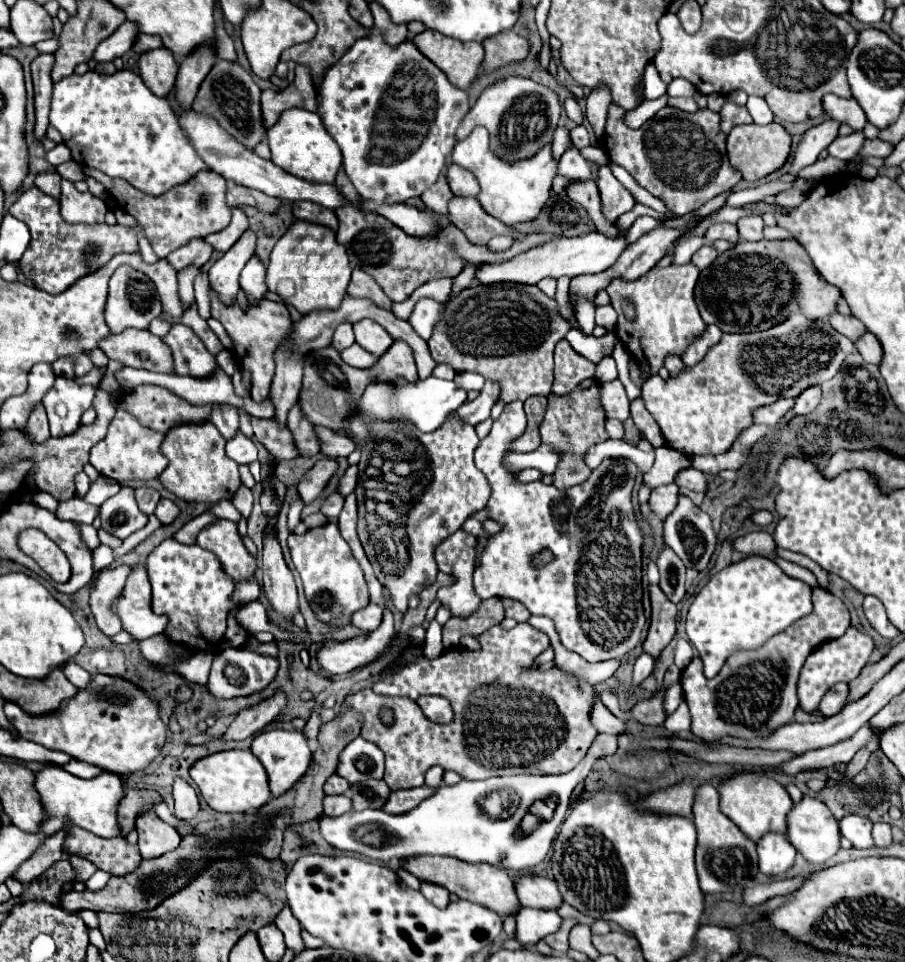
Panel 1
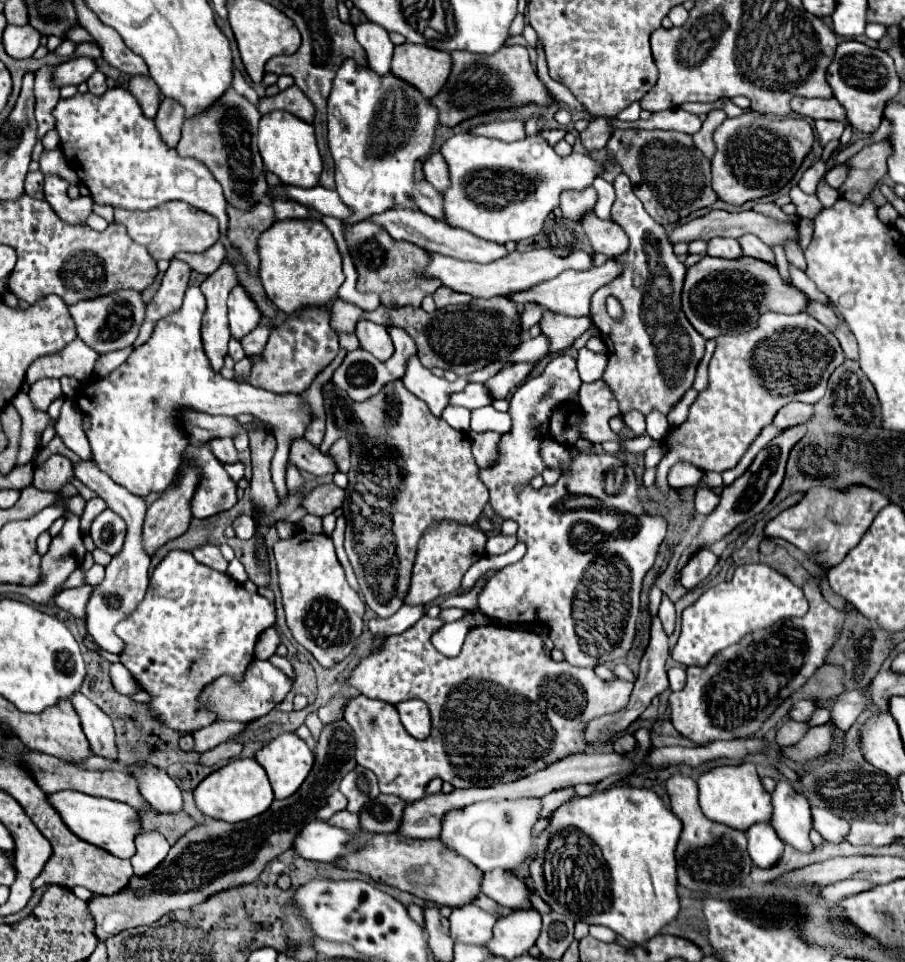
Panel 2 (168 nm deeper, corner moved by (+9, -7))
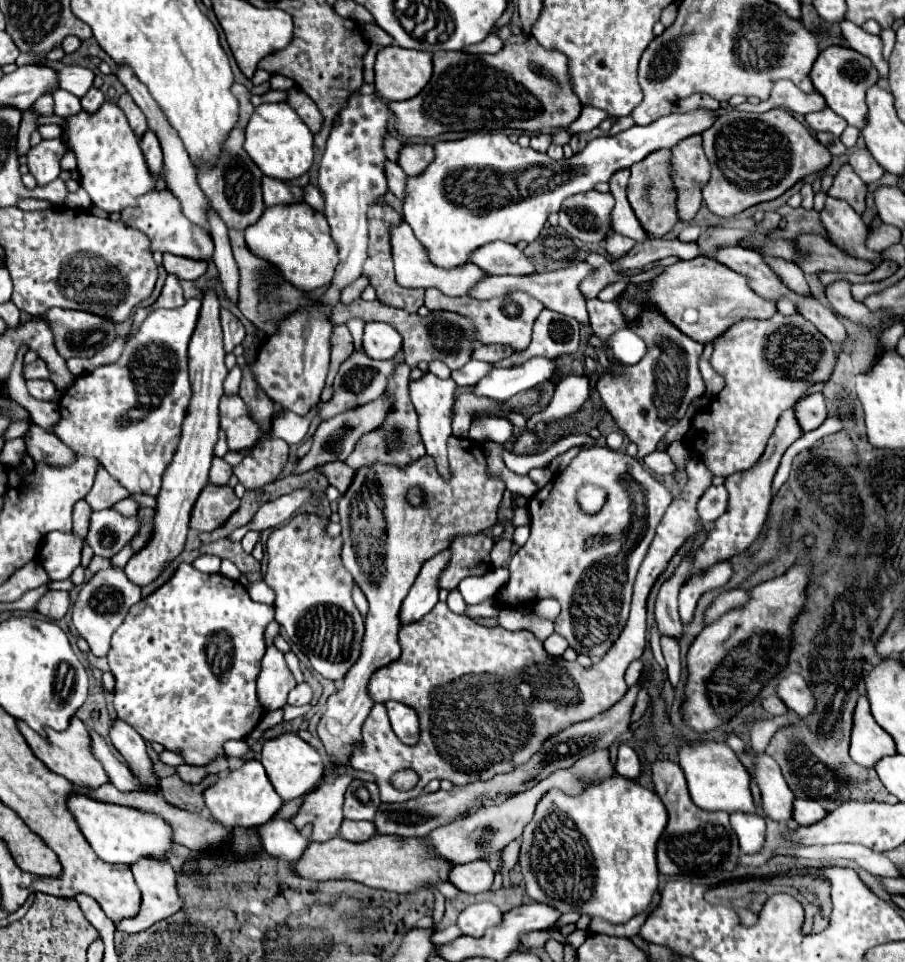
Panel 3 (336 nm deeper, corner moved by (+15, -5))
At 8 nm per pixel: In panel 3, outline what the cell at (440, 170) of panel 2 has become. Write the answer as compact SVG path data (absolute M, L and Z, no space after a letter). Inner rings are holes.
M407 144L401 148L397 164L405 170L405 174L417 176L431 164L433 158L435 158L433 146L429 146L429 144Z

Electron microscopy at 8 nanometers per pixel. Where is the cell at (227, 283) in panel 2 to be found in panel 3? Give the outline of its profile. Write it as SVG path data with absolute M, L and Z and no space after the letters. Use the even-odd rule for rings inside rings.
M207 292L203 296L197 328L189 342L189 378L191 378L193 396L181 428L179 448L163 474L163 486L157 496L157 510L155 510L155 534L151 542L139 554L135 554L125 566L125 576L129 576L129 580L141 588L157 580L159 574L181 554L189 530L189 514L193 510L197 496L207 486L213 448L217 444L217 432L219 432L217 406L223 396L223 380L227 376L223 358L225 358L225 350L223 350L223 334L219 324L219 300L213 292Z

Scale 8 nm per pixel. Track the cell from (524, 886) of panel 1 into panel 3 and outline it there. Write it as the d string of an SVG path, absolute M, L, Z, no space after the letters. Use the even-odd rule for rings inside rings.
M475 860L469 864L459 864L449 870L449 882L467 894L479 894L491 888L493 870L485 860Z

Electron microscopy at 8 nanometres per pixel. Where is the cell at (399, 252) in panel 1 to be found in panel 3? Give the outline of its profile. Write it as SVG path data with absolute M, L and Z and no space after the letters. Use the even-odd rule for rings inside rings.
M375 202L369 208L367 220L369 220L369 258L365 262L365 270L363 272L371 278L371 286L377 290L377 298L383 304L387 304L387 306L401 308L401 310L407 310L407 312L417 312L423 306L425 290L423 288L403 288L403 286L397 286L395 272L393 272L393 258L391 258L389 234L391 234L391 226L399 224L403 220L403 216L397 210L393 210L389 204Z

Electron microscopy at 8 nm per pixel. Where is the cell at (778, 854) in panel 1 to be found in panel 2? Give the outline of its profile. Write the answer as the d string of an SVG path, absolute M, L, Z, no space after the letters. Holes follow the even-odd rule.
M755 824L747 830L747 852L755 866L759 868L773 868L779 858L783 856L785 844L779 840L771 824Z

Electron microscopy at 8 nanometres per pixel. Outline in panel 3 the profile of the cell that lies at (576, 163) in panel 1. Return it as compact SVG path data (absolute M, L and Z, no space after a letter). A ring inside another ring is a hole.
M589 190L585 194L577 194L567 198L561 204L559 210L559 226L563 230L569 232L569 236L579 238L581 242L589 242L589 244L603 244L605 238L611 232L609 226L609 212L613 210L613 196L611 194L601 194L597 190Z

